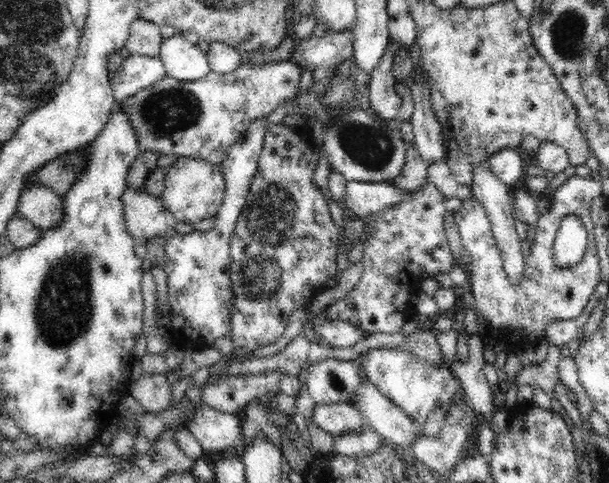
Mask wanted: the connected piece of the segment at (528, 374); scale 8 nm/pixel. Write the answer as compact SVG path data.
M549 345L546 359L538 366L529 365L524 367L514 378L513 385L517 389L521 385L537 385L552 395L554 403L557 404L554 389L555 385L560 382L557 363L561 361L562 357L561 347Z

